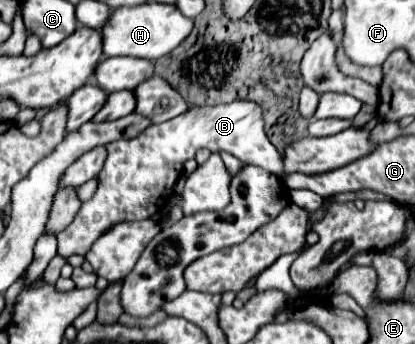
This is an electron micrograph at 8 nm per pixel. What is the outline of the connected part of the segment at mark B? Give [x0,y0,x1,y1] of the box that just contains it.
[58,100,282,254]

